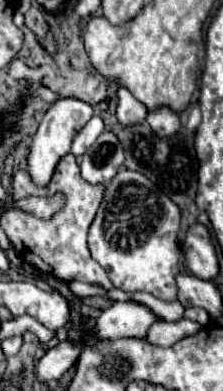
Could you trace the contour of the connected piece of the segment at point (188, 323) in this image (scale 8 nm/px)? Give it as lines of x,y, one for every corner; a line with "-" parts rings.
177,320
177,322
157,322
147,332
147,340
155,346
173,346
177,340
183,340
185,336
193,336
201,330
201,324
193,320

